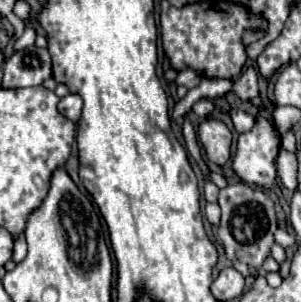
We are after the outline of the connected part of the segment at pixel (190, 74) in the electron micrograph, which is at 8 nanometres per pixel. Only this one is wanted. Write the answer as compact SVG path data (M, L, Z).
M188 69L188 71L180 71L174 83L176 85L184 85L186 89L194 89L200 83L200 77L192 69Z

